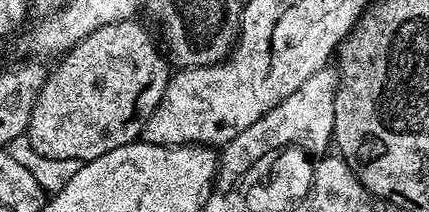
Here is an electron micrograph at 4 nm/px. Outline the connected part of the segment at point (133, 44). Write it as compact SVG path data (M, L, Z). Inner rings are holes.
M138 19L105 25L76 43L55 64L59 65L47 72L26 132L38 155L85 163L141 136L172 76L171 66L151 33Z

